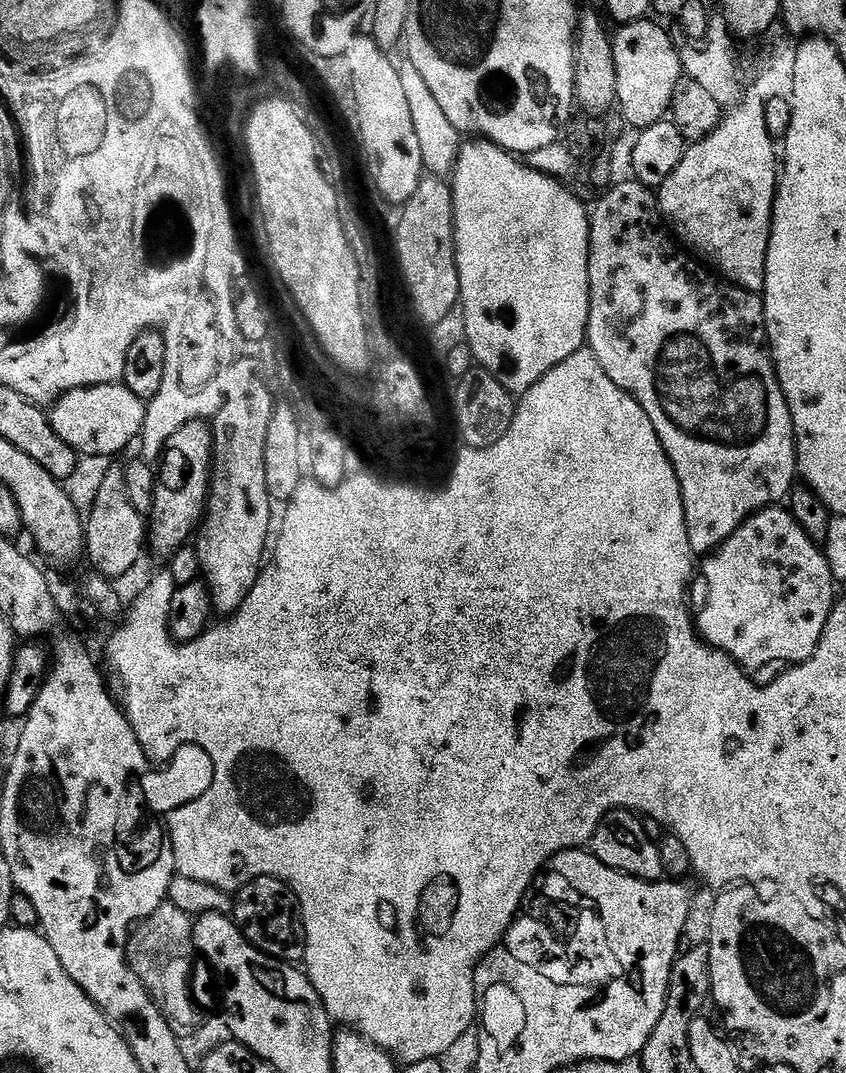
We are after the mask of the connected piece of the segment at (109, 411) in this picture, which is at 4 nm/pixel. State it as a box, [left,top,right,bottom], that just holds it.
[48,383,147,456]

